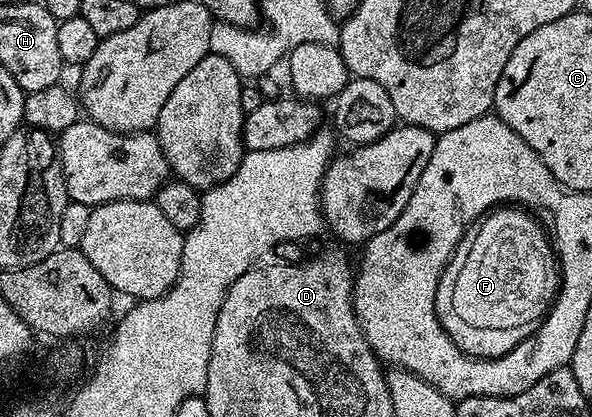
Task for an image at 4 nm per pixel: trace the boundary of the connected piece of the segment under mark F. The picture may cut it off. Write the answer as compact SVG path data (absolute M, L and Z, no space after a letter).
M500 205L487 212L487 215L475 224L474 230L465 234L464 238L460 240L452 258L449 259L448 264L440 272L440 284L436 290L436 315L440 319L442 329L450 337L450 341L454 341L454 345L458 345L458 349L462 349L466 354L475 357L475 359L497 359L502 357L506 353L510 353L510 349L514 349L514 345L518 345L528 338L533 331L537 331L544 321L544 316L548 314L552 307L557 291L560 289L558 256L553 244L550 242L549 232L545 228L544 232L528 215L531 214L527 210L516 205Z

